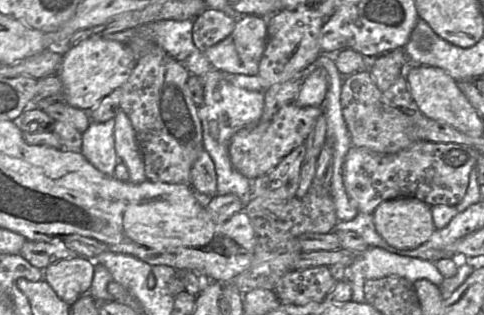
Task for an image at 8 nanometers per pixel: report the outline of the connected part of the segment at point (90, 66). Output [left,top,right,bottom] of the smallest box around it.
[57,37,137,111]

